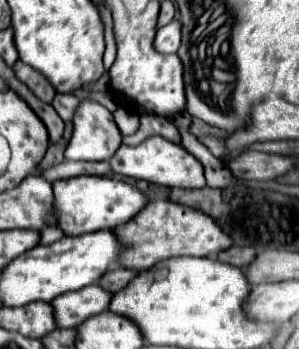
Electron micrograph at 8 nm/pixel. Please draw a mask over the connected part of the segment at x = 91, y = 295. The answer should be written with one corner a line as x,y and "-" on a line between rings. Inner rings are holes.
99,284
87,286
87,290
79,290
75,294
63,294
63,298
55,298
51,302
59,328
77,328
87,318
107,312
113,294
103,290

